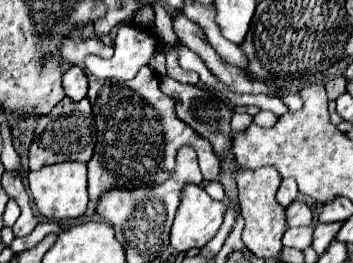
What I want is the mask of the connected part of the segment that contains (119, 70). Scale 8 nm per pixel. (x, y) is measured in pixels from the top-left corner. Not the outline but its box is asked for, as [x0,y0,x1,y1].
[85,24,156,82]

